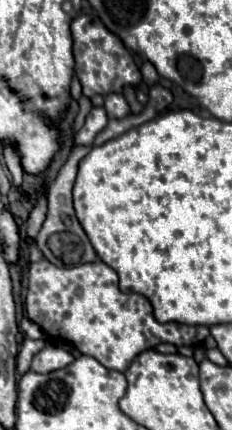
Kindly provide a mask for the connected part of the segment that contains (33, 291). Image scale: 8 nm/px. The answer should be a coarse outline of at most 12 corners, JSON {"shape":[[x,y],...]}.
{"shape":[[103,261],[31,263],[25,311],[49,337],[125,371],[209,335],[155,321]]}

